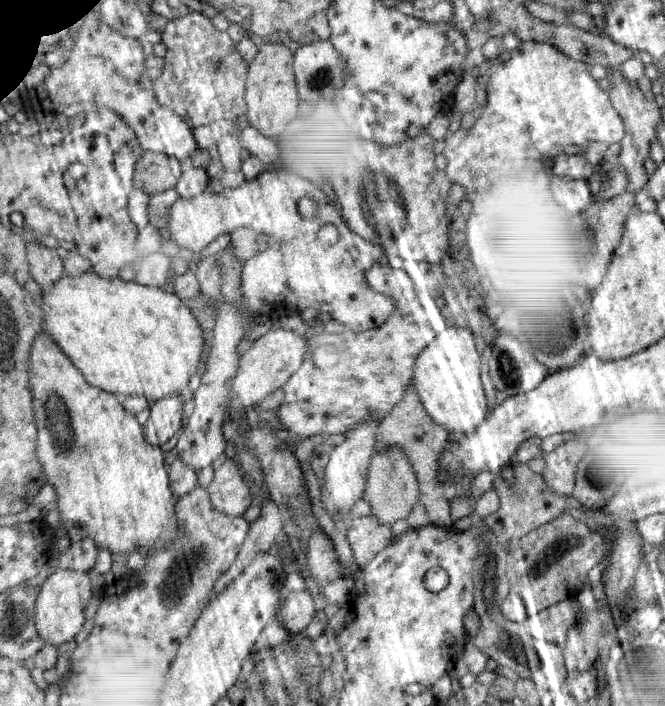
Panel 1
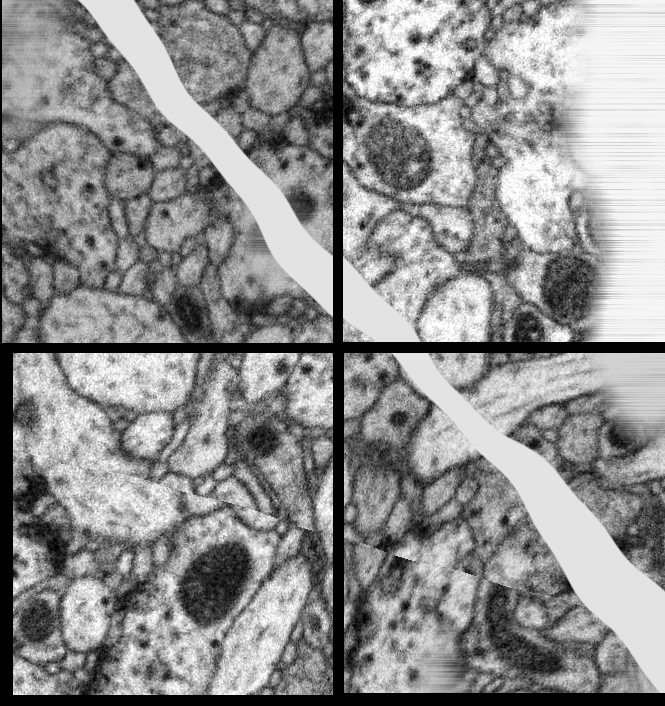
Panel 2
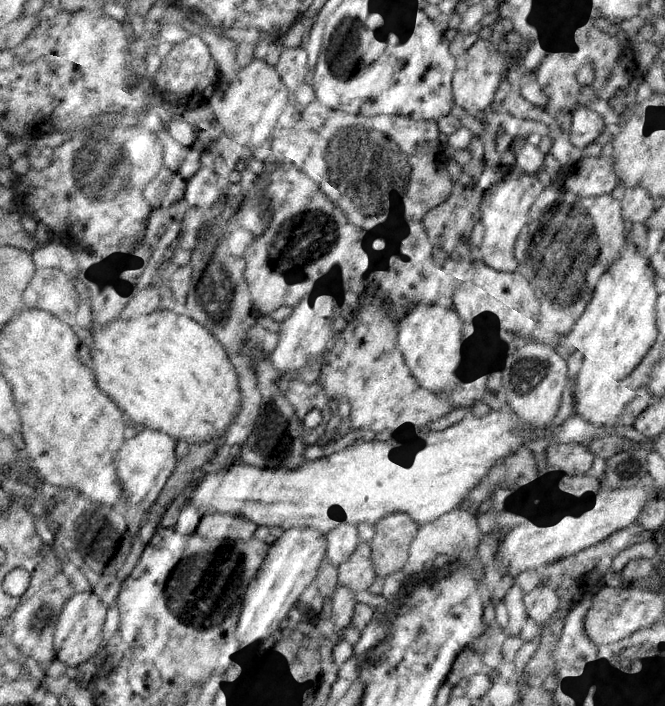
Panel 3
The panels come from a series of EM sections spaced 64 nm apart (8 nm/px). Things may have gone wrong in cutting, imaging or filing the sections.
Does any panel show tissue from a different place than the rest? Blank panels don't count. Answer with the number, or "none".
none

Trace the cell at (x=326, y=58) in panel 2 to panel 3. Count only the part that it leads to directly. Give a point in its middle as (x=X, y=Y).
(x=294, y=64)

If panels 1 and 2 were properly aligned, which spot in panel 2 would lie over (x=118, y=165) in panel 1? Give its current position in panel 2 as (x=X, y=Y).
(x=89, y=169)

